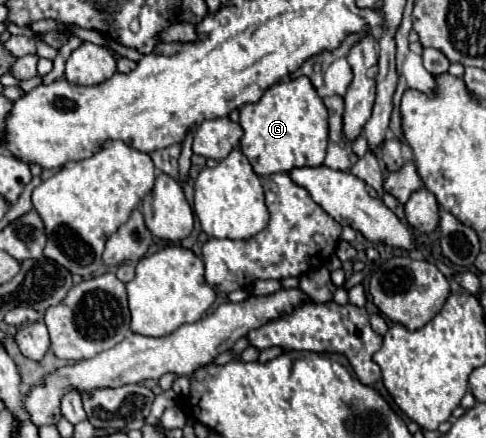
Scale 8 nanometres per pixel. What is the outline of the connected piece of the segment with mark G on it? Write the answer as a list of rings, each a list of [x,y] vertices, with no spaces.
[[[298,76],[288,82],[276,82],[264,92],[264,96],[258,102],[244,104],[240,108],[240,126],[244,130],[244,136],[240,140],[240,150],[250,160],[258,176],[288,172],[296,166],[320,166],[324,162],[326,144],[328,144],[328,110],[322,98],[318,96],[316,88],[312,86],[312,82],[304,76]]]

